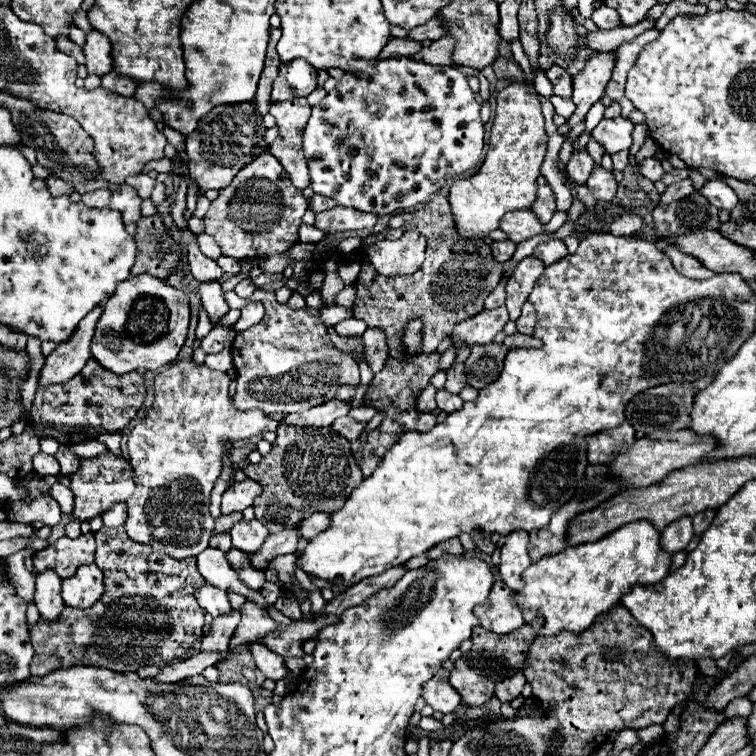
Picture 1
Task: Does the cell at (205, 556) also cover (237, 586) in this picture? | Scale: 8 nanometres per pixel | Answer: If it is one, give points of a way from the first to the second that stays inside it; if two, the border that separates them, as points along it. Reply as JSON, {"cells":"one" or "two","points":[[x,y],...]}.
{"cells":"one","points":[[219,573]]}

